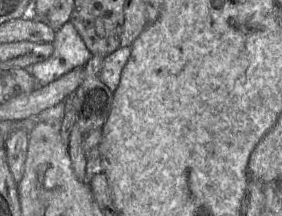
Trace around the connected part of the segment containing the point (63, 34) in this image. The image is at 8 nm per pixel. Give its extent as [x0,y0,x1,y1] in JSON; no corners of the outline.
[29,21,93,86]

